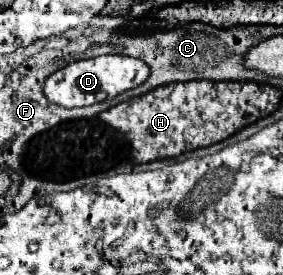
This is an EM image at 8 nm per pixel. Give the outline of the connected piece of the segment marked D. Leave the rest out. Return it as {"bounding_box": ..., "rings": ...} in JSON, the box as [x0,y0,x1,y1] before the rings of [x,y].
{"bounding_box":[44,54,148,108],"rings":[[[120,54],[110,56],[96,56],[88,60],[76,60],[54,74],[50,74],[44,82],[44,96],[48,102],[58,104],[62,108],[78,108],[78,106],[90,106],[102,100],[110,100],[116,94],[136,88],[148,78],[148,66],[138,58],[128,58]]]}

